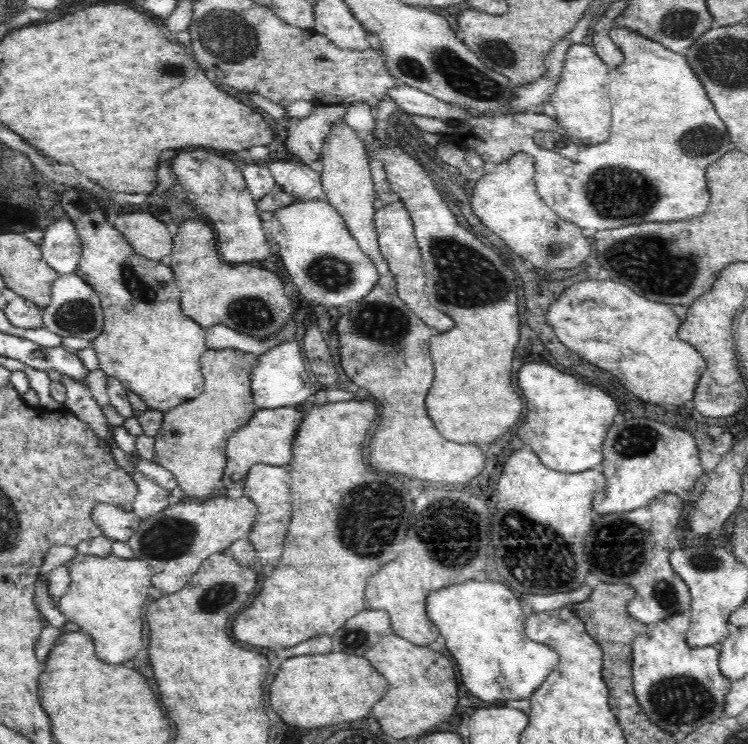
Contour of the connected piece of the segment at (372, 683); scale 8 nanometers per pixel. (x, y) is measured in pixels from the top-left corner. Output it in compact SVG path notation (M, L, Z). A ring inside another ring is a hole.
M342 652L296 656L282 664L270 686L272 710L290 726L316 728L338 722L356 722L370 714L372 706L384 698L386 678L372 670L370 662L360 656Z

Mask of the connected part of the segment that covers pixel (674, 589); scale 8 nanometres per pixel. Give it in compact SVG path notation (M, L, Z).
M662 492L648 506L630 512L595 515L594 526L586 538L589 572L601 581L631 586L635 595L628 603L628 614L649 626L678 614L688 617L691 614L689 588L669 561L683 503L681 494Z

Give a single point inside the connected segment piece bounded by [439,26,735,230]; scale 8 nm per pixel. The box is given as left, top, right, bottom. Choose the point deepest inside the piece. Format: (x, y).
(665, 131)

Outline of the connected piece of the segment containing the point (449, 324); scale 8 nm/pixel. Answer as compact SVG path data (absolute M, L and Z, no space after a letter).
M397 201L376 210L374 222L378 236L378 247L397 282L398 296L406 302L411 312L421 318L430 328L436 328L439 333L452 330L454 321L428 302L425 293L426 277L421 250L413 233L412 219L408 215L408 211L404 209L404 205Z

